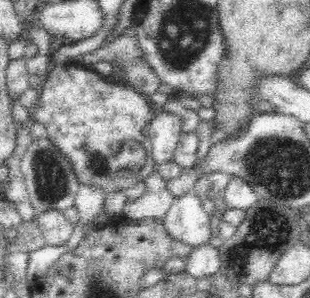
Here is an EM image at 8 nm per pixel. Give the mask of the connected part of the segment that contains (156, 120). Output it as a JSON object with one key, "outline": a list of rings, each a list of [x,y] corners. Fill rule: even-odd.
{"outline":[[[158,109],[151,120],[149,124],[150,156],[156,163],[173,160],[176,145],[183,133],[182,121],[181,116],[161,109]]]}

